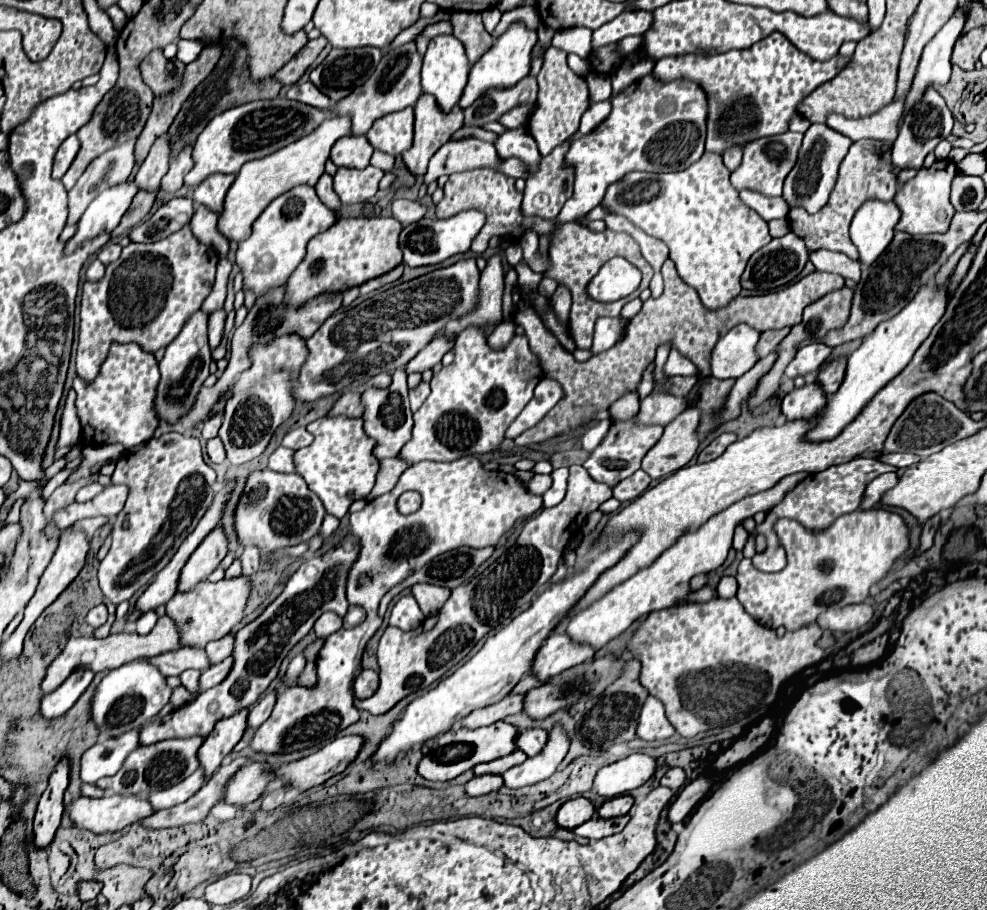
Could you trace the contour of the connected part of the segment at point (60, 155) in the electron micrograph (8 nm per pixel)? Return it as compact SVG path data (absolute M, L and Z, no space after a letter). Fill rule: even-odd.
M76 134L68 136L68 140L64 144L60 144L60 148L56 152L56 158L54 158L54 168L52 170L54 178L62 178L66 174L66 170L70 168L74 156L78 154L78 148L80 148L80 142L78 142Z

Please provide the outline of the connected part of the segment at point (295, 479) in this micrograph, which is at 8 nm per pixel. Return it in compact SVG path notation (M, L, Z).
M254 470L234 510L234 528L240 546L256 546L262 554L270 554L284 546L308 542L318 534L326 510L320 498L306 486L298 474L278 474L272 470Z

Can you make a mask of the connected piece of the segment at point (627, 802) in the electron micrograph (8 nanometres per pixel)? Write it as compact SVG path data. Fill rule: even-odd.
M618 796L618 798L606 800L606 802L596 810L596 814L598 814L600 818L622 816L622 814L628 814L628 810L632 808L632 804L634 804L634 798L632 798L632 796Z

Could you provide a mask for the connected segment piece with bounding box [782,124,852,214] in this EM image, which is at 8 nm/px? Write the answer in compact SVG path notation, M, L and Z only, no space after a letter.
M812 124L806 130L804 142L802 142L802 148L798 154L798 162L792 168L792 172L788 174L788 178L784 180L782 198L788 202L790 208L800 206L800 208L806 208L806 212L814 214L828 202L828 196L830 196L836 176L838 176L838 166L840 166L842 158L846 156L850 144L852 144L850 138L846 138L840 132L834 132L826 124Z

